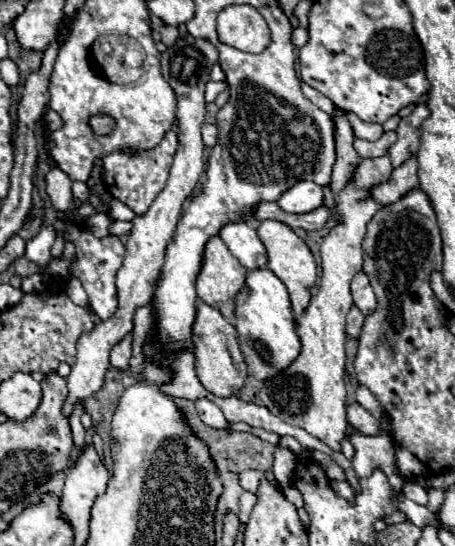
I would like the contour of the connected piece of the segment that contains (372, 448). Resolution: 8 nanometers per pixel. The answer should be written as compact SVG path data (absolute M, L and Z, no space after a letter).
M390 435L353 436L351 444L355 448L355 456L351 462L359 478L369 478L377 468L381 468L387 474L391 488L395 492L401 492L405 480L397 474L395 448Z

